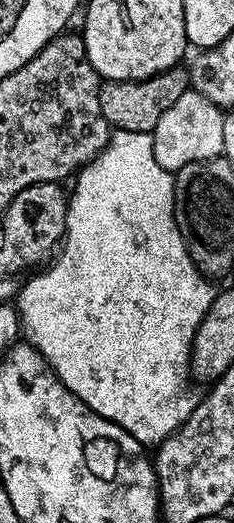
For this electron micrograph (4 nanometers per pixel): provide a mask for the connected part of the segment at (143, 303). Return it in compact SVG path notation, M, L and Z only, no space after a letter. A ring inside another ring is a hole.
M112 130L111 139L105 145L103 152L74 176L74 183L75 188L70 188L67 201L67 220L63 241L53 262L46 269L32 274L30 276L32 279L20 286L17 310L21 335L26 342L43 355L58 379L89 410L113 421L118 427L125 429L125 433L132 435L137 442L144 445L150 445L150 443L158 445L165 442L188 419L195 408L197 394L195 395L194 389L191 388L192 380L189 378L191 346L205 313L209 313L209 305L213 305L217 291L216 288L211 288L212 280L199 271L197 265L189 257L189 249L181 237L181 229L175 223L175 177L172 172L161 169L161 165L157 165L157 157L153 157L152 132L133 133L132 131Z

